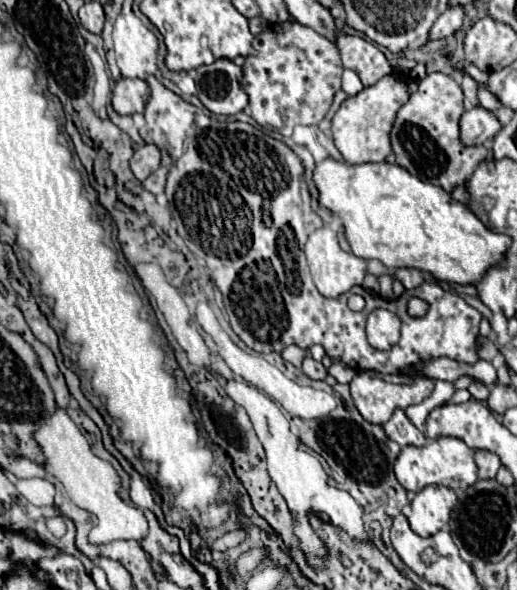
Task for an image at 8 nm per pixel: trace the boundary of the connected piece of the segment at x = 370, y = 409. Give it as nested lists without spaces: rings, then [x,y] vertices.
[[[357,371],[353,380],[351,380],[351,396],[353,396],[353,402],[357,406],[357,410],[361,412],[361,416],[373,424],[385,424],[391,414],[395,412],[395,408],[407,408],[411,404],[419,404],[421,400],[425,400],[433,388],[435,388],[435,382],[427,376],[421,376],[421,374],[409,374],[409,376],[403,376],[403,384],[395,384],[388,375],[382,375],[375,371]]]

